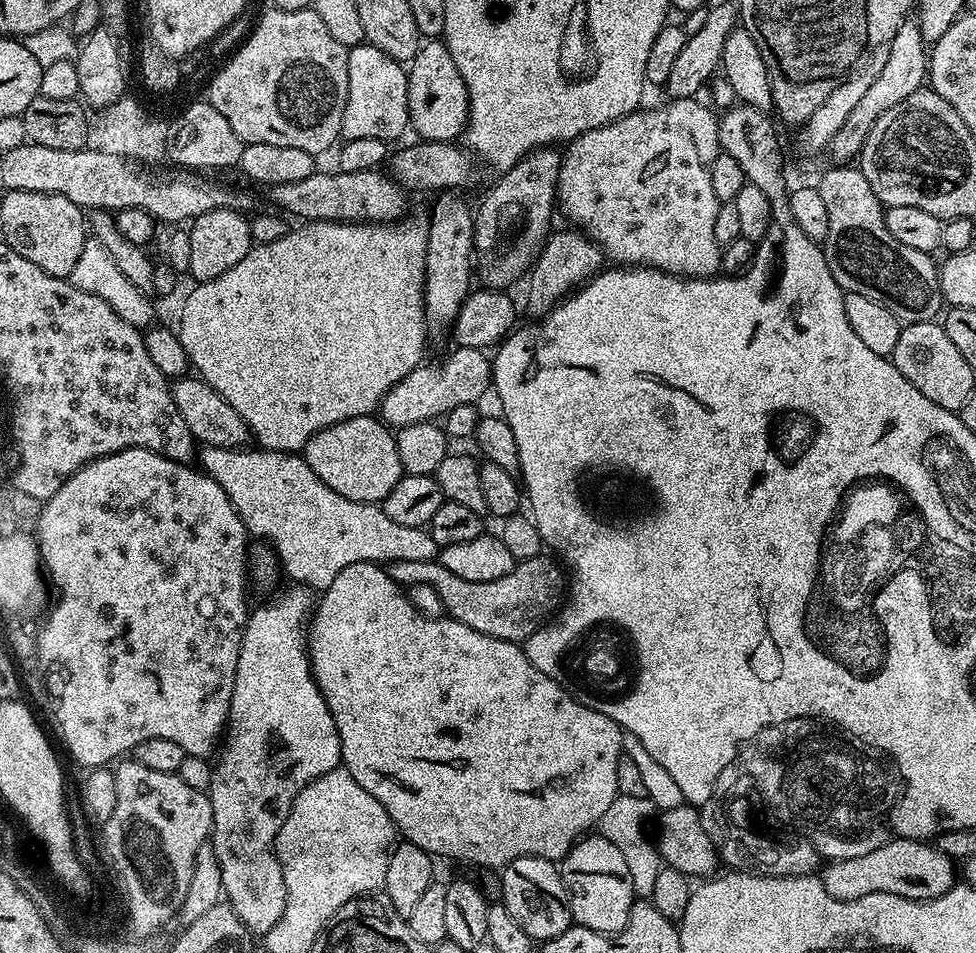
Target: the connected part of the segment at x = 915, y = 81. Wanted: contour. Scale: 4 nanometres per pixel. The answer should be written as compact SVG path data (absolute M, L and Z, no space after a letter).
M912 18L905 20L898 34L894 34L894 38L887 46L886 66L882 66L878 78L870 84L870 90L866 90L866 94L862 96L862 102L858 102L858 106L850 110L850 118L846 118L842 130L838 130L838 134L834 134L832 138L830 153L832 152L833 158L836 159L833 161L855 161L860 155L874 122L878 122L878 118L886 114L890 106L898 106L902 98L910 98L910 94L919 92L925 87L930 52L926 47L924 35L920 32L919 23Z

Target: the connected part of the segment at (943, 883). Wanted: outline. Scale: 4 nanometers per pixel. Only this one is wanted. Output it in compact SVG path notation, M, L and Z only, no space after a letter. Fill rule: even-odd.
M893 838L878 846L878 850L862 854L862 858L833 860L823 868L820 881L830 895L839 900L862 898L871 892L889 892L911 900L933 900L950 891L958 880L958 868L952 859L923 840Z

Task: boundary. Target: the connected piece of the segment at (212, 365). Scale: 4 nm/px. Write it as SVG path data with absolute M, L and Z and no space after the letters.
M422 215L413 220L400 218L395 222L373 224L343 224L341 220L314 220L293 227L278 242L253 243L252 249L226 274L218 278L199 281L196 289L184 300L180 308L178 335L188 355L189 365L242 416L255 443L270 452L299 453L309 438L324 428L334 426L355 416L367 416L379 409L381 400L410 370L419 368L424 356L424 259L428 245L428 222Z

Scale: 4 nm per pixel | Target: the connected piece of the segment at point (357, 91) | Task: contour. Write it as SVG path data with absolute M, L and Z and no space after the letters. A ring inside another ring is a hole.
M367 42L359 44L348 49L346 82L346 110L340 131L344 140L378 138L395 142L404 131L409 131L408 74L401 61L390 58L390 54L378 50L378 46Z

